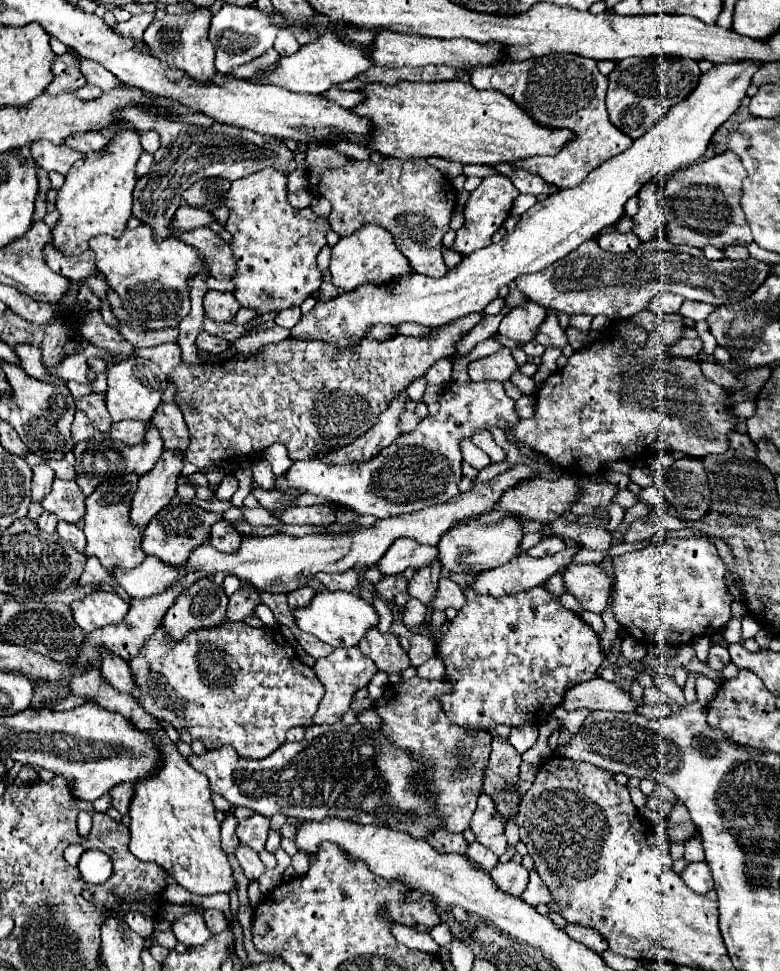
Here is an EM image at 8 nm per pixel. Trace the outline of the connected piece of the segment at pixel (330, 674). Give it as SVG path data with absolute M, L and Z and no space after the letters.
M344 647L344 649L334 649L324 659L318 659L316 665L314 665L314 671L316 671L318 679L324 683L326 695L320 701L320 707L318 707L316 715L312 717L312 723L314 725L322 725L322 723L332 725L332 723L338 723L340 721L340 715L348 711L348 705L352 701L352 695L360 687L366 687L368 685L368 681L378 673L378 667L376 667L376 663L372 663L372 659L368 659L366 655L362 655L358 647Z

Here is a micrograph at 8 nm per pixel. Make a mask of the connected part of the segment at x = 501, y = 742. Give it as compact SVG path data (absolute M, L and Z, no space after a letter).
M504 737L492 739L492 753L488 767L484 771L482 791L494 799L502 819L514 817L520 805L520 797L514 791L520 763L522 763L520 755L508 739Z

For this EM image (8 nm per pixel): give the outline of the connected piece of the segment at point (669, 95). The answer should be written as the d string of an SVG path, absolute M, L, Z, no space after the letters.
M656 55L656 57L630 57L616 63L616 69L608 75L610 87L606 93L606 107L610 121L622 129L632 139L642 137L662 115L670 111L676 103L686 99L700 79L700 67L692 59Z

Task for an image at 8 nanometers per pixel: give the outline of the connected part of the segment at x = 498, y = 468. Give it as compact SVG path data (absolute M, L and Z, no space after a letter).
M508 462L490 464L486 468L478 471L478 475L474 479L474 484L476 485L490 481L494 476L506 472L508 469L510 469L510 467L511 465Z

